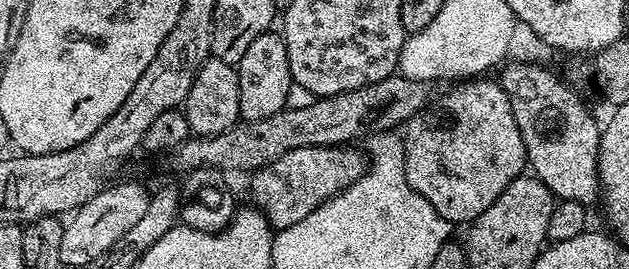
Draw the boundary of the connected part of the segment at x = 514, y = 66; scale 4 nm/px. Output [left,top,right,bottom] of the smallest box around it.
[499,63,602,205]

